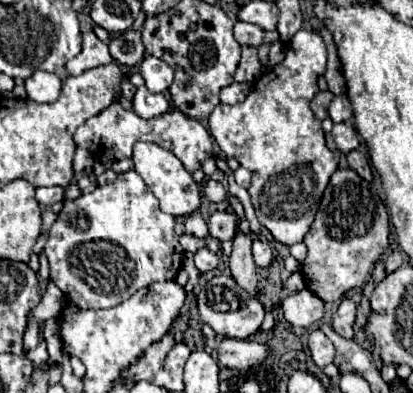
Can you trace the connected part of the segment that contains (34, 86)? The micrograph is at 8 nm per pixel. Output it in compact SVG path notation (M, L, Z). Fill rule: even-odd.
M34 72L26 80L26 94L34 102L54 102L60 96L62 80L54 72Z

